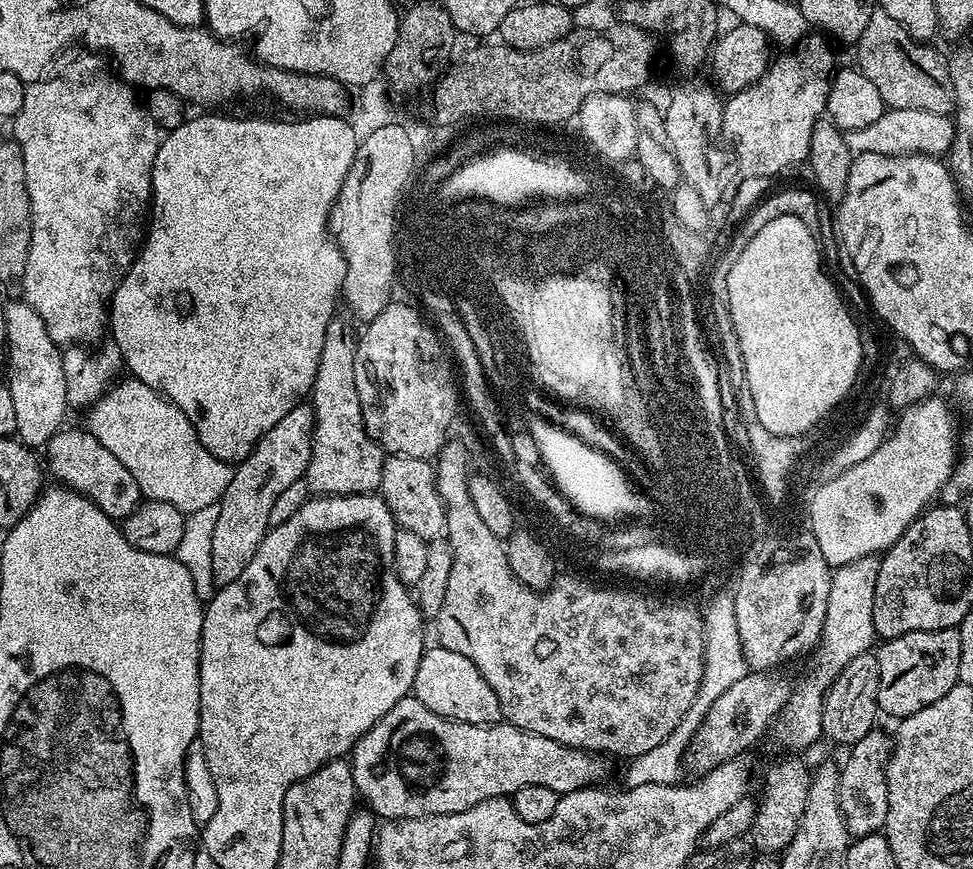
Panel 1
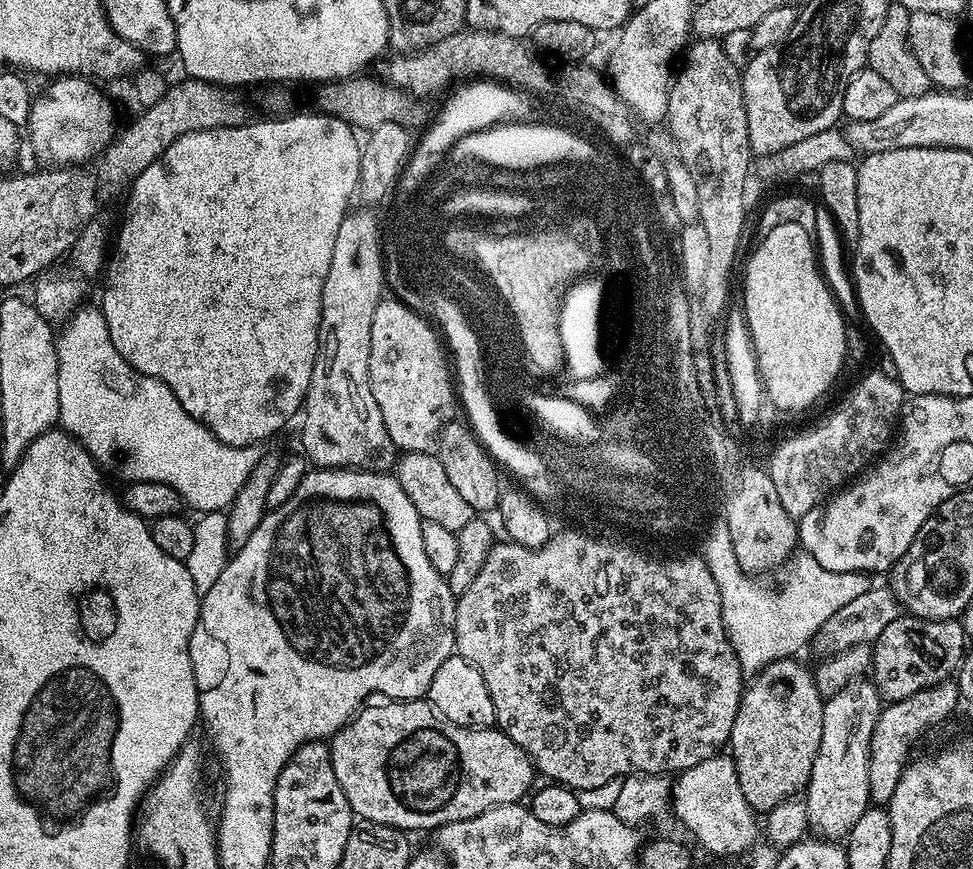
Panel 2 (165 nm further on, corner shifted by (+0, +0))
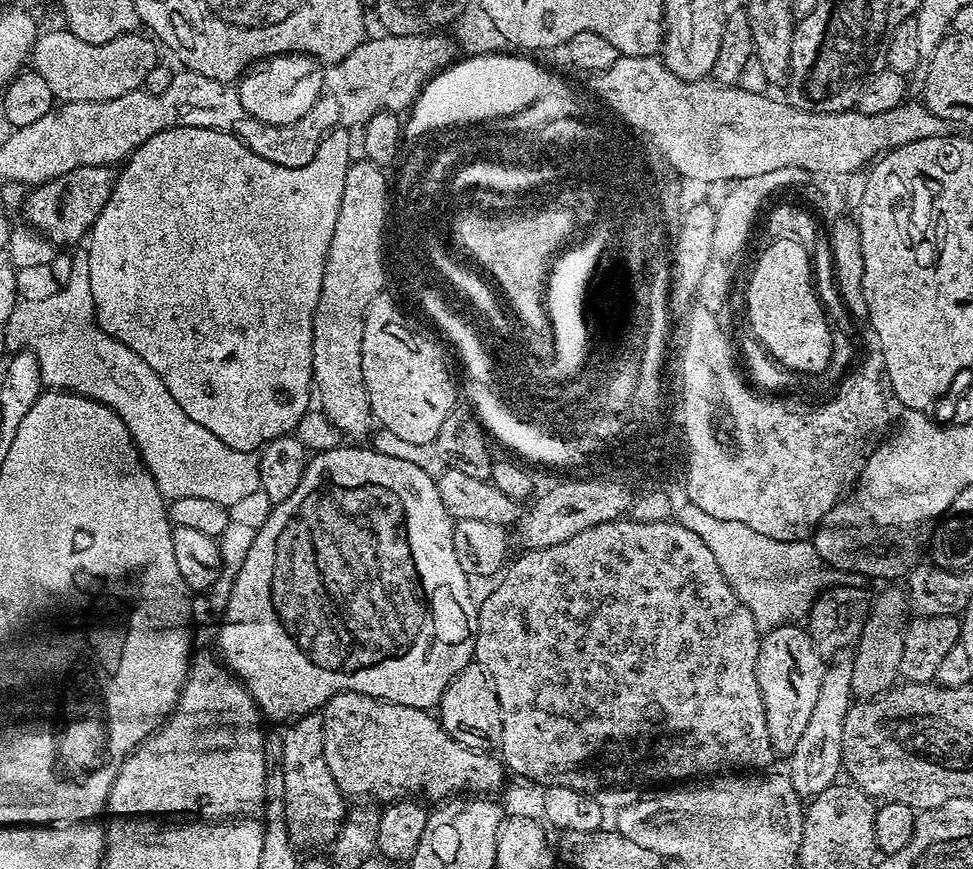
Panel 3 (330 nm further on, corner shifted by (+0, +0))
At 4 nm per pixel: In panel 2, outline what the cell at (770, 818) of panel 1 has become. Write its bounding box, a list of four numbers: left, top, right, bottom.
[730,658,825,814]

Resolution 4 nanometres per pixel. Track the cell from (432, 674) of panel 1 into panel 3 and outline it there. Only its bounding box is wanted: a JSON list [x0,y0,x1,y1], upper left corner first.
[438,662,502,750]

